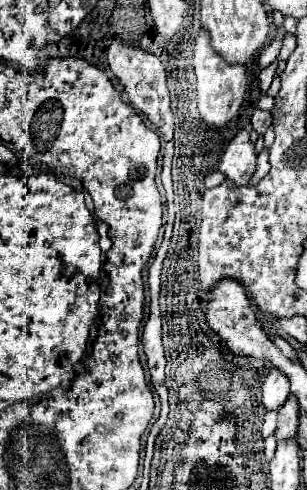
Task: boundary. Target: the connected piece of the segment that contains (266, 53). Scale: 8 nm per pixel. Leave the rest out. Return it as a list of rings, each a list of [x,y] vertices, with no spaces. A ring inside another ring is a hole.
[[[282,27],[282,29],[278,29],[278,33],[276,33],[274,41],[272,41],[266,49],[262,49],[262,51],[260,51],[260,57],[258,57],[258,67],[260,67],[260,69],[264,69],[266,65],[270,65],[270,63],[278,57],[284,37],[286,37],[286,31],[284,31],[284,27]]]

